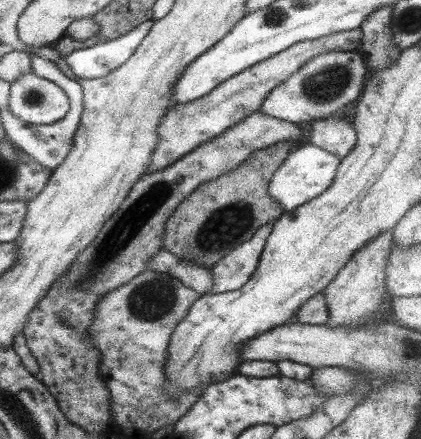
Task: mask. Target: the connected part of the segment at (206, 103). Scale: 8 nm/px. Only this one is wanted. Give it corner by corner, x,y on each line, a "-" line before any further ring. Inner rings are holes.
357,28
329,34
315,40
299,41
288,49
264,61
255,63
252,67
219,83
217,87
208,91
207,95
188,103
176,104
167,111
163,120
159,122
157,128
158,142
143,176
163,169
167,164
173,163
188,151
195,149
200,143
209,141
216,135
223,133
229,126
234,126
238,121
258,111
261,103
263,103
263,98
276,85
283,83
311,58
330,52
354,52
358,50
361,36
360,29

